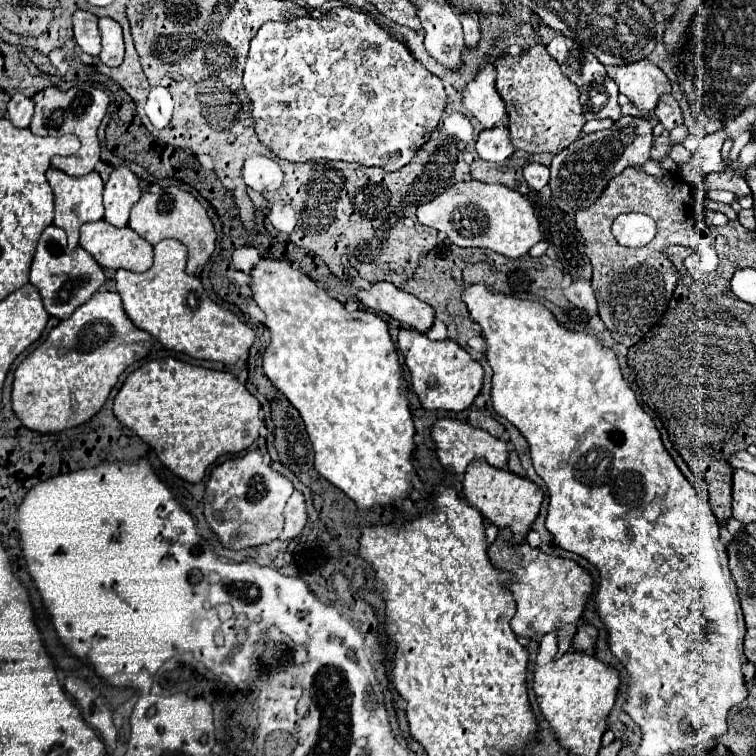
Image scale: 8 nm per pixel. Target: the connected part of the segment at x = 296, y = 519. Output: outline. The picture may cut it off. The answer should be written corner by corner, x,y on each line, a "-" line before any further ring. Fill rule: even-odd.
294,490
290,500
286,502
284,516
286,516
286,524
284,524
284,530
280,534
280,540
292,540
302,532
302,528
306,526
306,520
308,520
304,496
300,490

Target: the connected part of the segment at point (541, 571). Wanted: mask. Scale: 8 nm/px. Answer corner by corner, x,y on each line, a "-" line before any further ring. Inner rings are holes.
500,530
496,540
488,548
488,556
492,564
500,570
512,572
512,578
508,580
508,588
512,590
512,596
516,600
516,614
510,622
512,630
518,636
536,636
546,632
558,632
558,654
560,658
564,652
570,650
572,638
578,628
578,620
582,616
582,610
588,602
588,596
594,590
592,574
568,558
548,556
540,552
540,548
532,548
528,542
514,544
512,534
508,530

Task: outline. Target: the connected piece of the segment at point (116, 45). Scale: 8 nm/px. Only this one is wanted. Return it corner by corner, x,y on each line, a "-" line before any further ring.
100,18
98,26
100,26
100,34
102,34
100,60
106,66
120,66
122,58
124,58
124,38
122,38
120,24
112,18

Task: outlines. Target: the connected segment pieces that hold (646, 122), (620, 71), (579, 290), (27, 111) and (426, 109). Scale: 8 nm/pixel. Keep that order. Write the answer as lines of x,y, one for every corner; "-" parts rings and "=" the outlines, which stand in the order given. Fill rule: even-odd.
620,116
620,120
616,120
608,130
588,134
556,154
550,166
550,188
556,206
574,216
580,206
594,204
612,176
620,174
632,164
646,162
650,158
652,128
656,126
656,122
656,118
=
646,58
624,66
606,66
606,72
618,84
620,92
646,112
656,108
660,94
670,92
668,76
=
572,280
568,288
564,288
564,296
578,308
586,310
590,316
598,312
598,304
596,304
596,298
594,298
594,292
590,288
590,282
588,280
=
14,94
8,102
8,118
18,128
28,128
34,114
34,100
24,94
=
332,8
330,12
322,14
320,18
302,16
288,22
266,22
258,34
250,42
250,54
244,66
244,88
248,92
248,98
252,102
252,118
254,128
264,146
268,146
278,158
290,160
290,162
308,162
308,160
344,160
344,162
356,162
364,166
380,166
388,172
394,172
408,164
418,148
424,146
424,142
430,138
430,134
436,130
444,108
446,108
446,92
438,76
430,74
412,54
410,50
392,38
388,32
384,32
374,20
370,20
364,12
352,10
352,8

